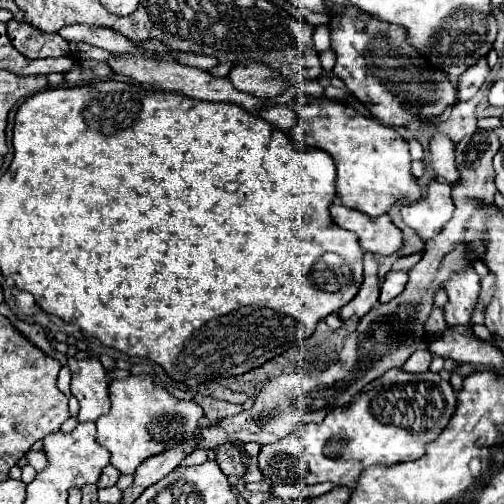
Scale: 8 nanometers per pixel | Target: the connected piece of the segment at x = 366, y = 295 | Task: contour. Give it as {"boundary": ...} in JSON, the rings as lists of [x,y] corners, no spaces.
{"boundary":[[[365,252],[365,280],[357,292],[357,296],[341,308],[341,320],[349,320],[349,318],[361,318],[365,316],[379,300],[379,274],[377,274],[377,260],[371,252]]]}

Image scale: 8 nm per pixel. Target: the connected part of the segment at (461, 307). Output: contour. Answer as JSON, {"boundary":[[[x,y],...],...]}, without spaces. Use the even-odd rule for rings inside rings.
{"boundary":[[[473,268],[465,270],[463,278],[449,278],[443,286],[447,290],[449,302],[445,304],[445,320],[449,326],[467,326],[473,306],[479,296],[479,276]]]}

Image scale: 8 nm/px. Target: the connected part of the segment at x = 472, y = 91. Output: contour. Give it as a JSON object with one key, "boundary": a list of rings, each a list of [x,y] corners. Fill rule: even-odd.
{"boundary":[[[479,58],[479,62],[459,78],[457,82],[457,100],[455,102],[465,102],[477,94],[481,84],[487,80],[489,68],[487,68],[487,58]]]}

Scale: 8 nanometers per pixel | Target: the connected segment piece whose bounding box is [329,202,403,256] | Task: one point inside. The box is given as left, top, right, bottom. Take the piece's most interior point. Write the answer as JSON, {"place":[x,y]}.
{"place":[381,236]}

